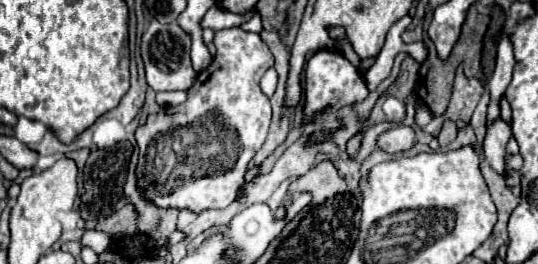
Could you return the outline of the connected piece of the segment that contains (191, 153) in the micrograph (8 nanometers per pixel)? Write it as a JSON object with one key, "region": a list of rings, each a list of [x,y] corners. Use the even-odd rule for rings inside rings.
{"region":[[[221,29],[215,33],[213,43],[217,47],[217,55],[213,63],[199,73],[197,81],[189,89],[189,99],[177,107],[167,107],[155,115],[149,115],[147,123],[141,125],[135,133],[139,143],[139,185],[145,189],[145,195],[155,201],[155,205],[165,209],[177,207],[203,211],[227,207],[235,199],[237,189],[245,183],[243,177],[247,165],[263,147],[269,131],[271,103],[259,89],[263,73],[273,67],[273,55],[269,47],[257,33],[241,33],[241,29]]]}

